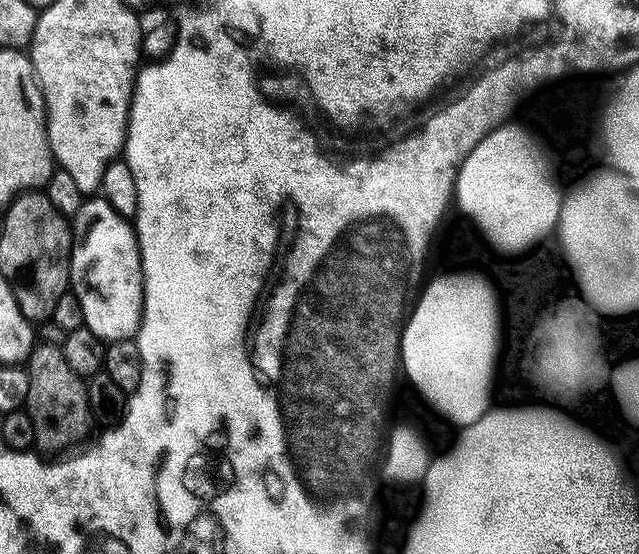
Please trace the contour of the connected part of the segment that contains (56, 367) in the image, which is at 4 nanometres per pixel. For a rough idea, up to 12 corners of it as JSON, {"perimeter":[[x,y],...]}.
{"perimeter":[[34,345],[25,406],[36,449],[80,447],[89,387],[59,346]]}

